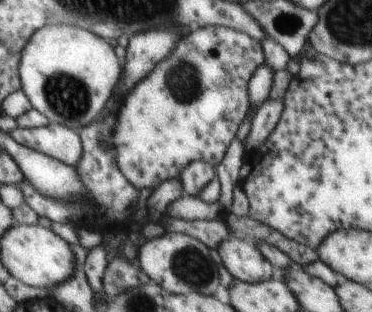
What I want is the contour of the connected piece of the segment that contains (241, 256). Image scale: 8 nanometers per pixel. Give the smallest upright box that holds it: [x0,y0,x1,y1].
[217,238,274,283]

